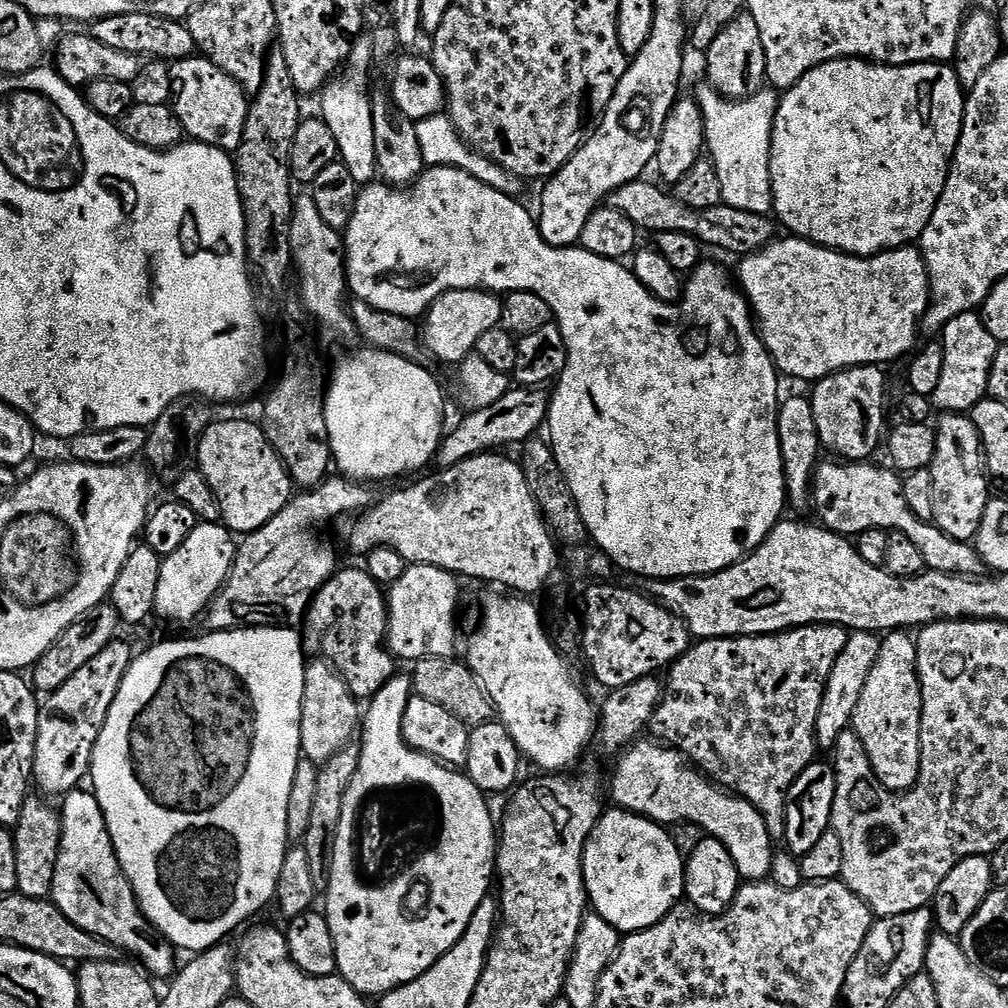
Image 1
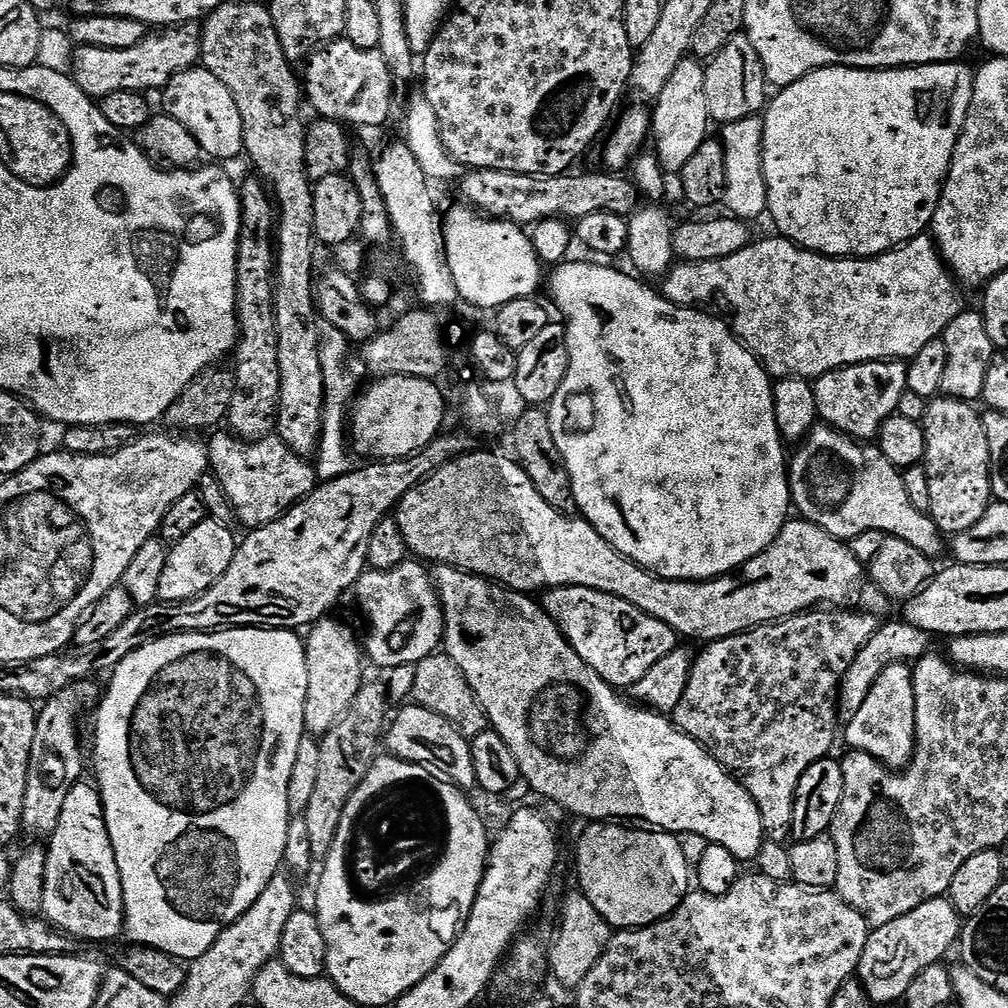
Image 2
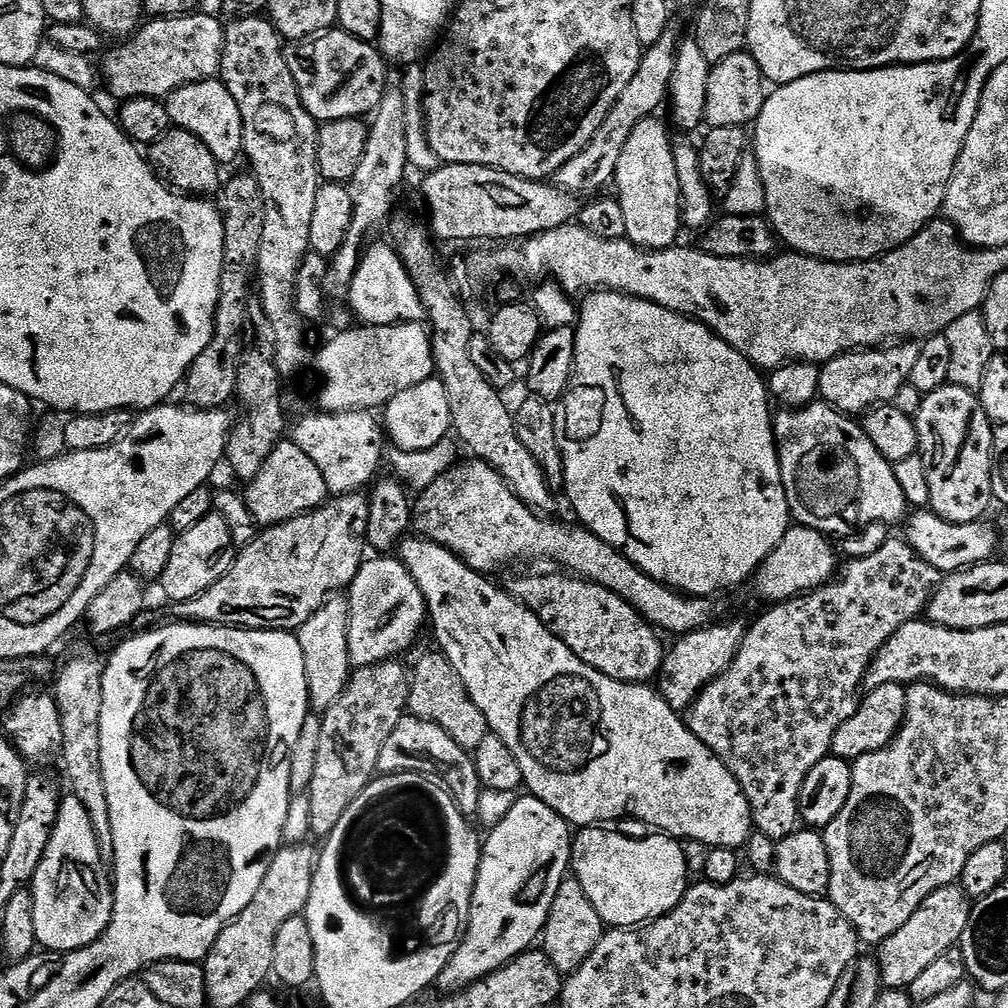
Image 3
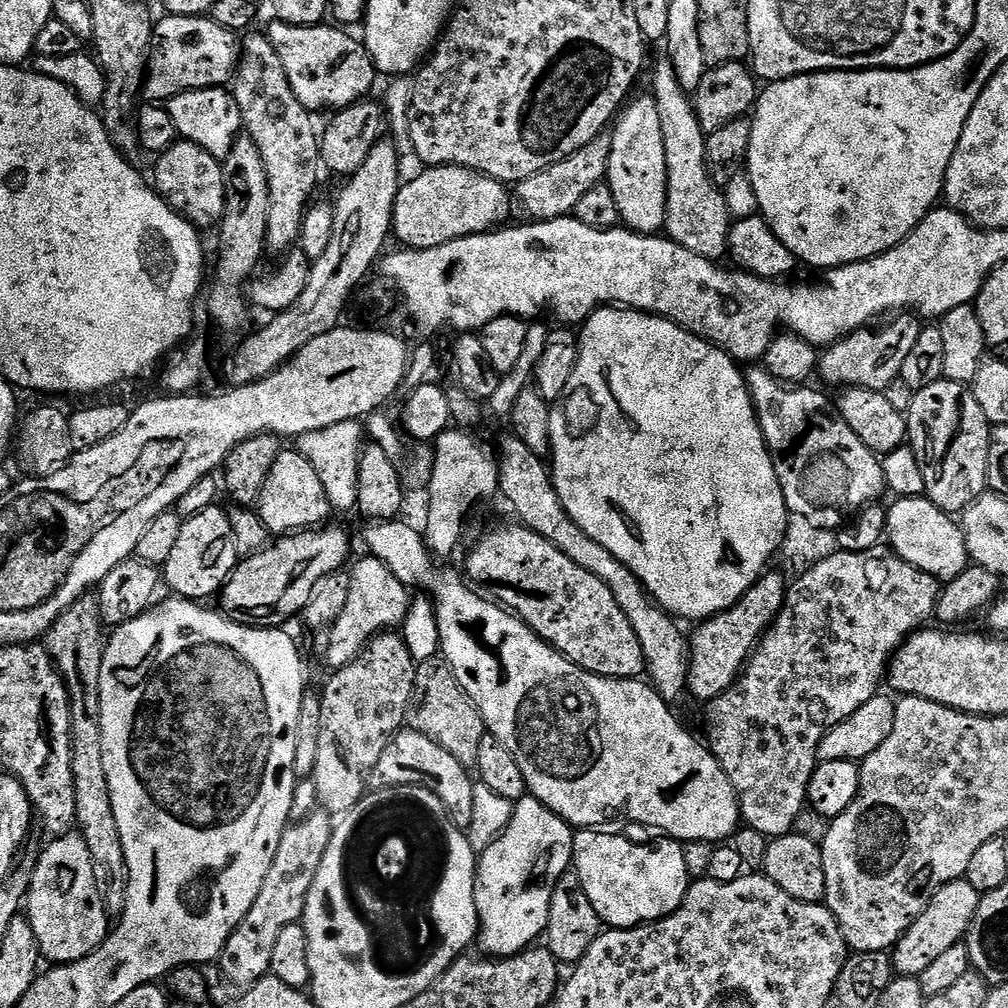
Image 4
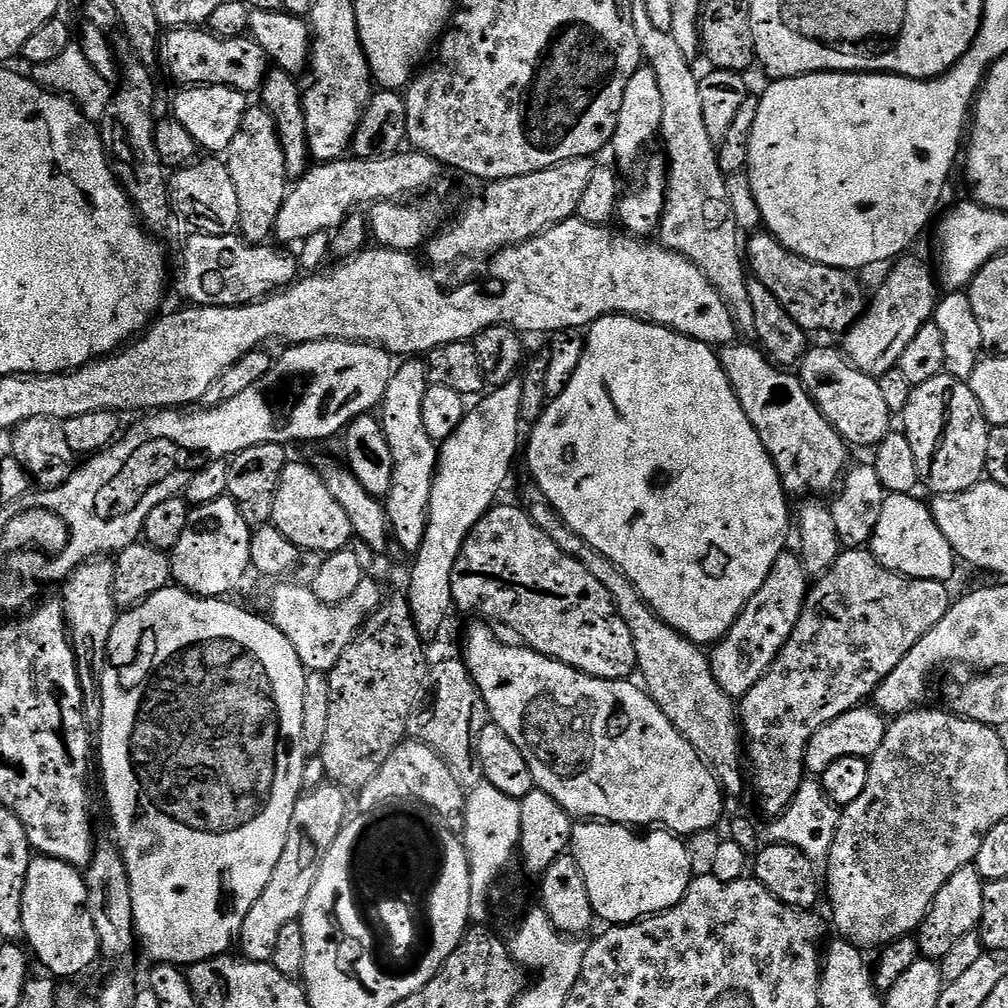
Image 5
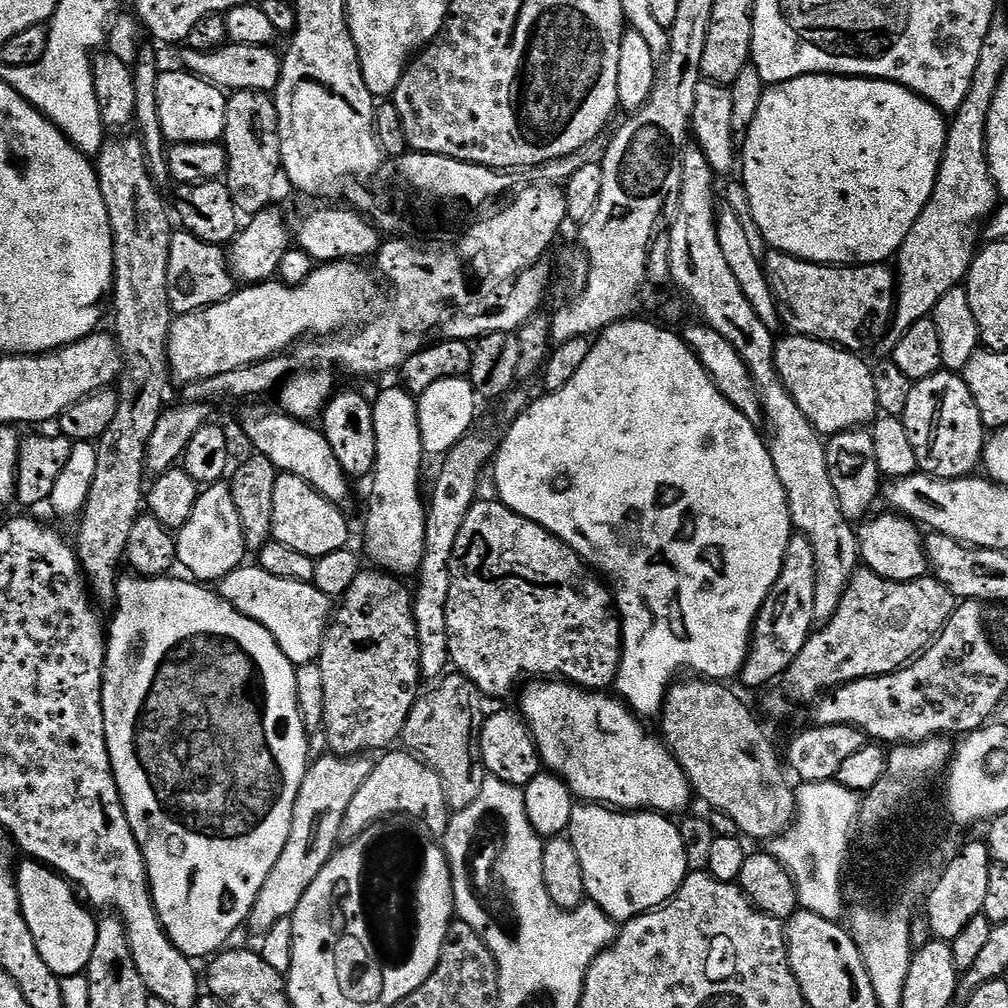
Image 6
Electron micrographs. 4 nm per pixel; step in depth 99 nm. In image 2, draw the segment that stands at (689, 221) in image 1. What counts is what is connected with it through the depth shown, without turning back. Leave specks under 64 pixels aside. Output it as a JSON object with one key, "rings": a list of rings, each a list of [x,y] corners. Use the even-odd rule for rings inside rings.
{"rings":[[[472,170],[459,181],[460,192],[477,213],[497,220],[511,220],[521,226],[533,226],[552,217],[577,222],[590,214],[609,212],[631,217],[638,207],[638,189],[631,179],[623,180],[619,171],[601,170],[585,176],[523,176],[498,170]],[[465,179],[465,180],[464,180]],[[464,180],[464,181],[463,181]]]}

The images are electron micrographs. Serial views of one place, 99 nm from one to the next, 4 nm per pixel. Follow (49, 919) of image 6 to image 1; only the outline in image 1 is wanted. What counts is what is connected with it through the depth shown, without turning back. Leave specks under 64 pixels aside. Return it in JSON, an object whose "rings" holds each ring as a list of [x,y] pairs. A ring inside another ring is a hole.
{"rings":[[[88,790],[68,793],[63,797],[62,804],[64,804],[64,808],[59,809],[60,853],[54,870],[50,897],[52,903],[58,906],[58,910],[62,910],[62,914],[66,914],[66,918],[70,918],[70,922],[74,922],[74,926],[82,926],[82,930],[102,938],[107,944],[112,944],[120,949],[121,953],[128,955],[129,952],[130,955],[137,956],[137,958],[132,958],[139,961],[145,973],[151,974],[153,977],[171,977],[178,968],[178,963],[176,964],[177,949],[173,948],[172,943],[144,917],[144,911],[141,910],[140,903],[136,900],[134,890],[120,868],[106,826],[106,818],[102,814],[102,806],[97,802],[95,795]]]}

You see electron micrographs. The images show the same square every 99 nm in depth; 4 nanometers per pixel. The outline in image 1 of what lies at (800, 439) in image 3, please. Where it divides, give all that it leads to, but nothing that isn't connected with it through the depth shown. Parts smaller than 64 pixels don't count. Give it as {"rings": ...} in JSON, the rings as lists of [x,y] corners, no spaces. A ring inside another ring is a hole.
{"rings":[[[821,459],[812,475],[810,493],[810,504],[814,512],[816,508],[815,519],[823,527],[845,538],[858,538],[871,528],[882,528],[889,534],[901,532],[922,553],[922,562],[927,571],[969,578],[983,577],[986,565],[978,554],[975,543],[950,538],[950,534],[946,534],[935,524],[914,515],[910,506],[906,506],[903,479],[891,467],[879,468],[872,463],[876,462]]]}

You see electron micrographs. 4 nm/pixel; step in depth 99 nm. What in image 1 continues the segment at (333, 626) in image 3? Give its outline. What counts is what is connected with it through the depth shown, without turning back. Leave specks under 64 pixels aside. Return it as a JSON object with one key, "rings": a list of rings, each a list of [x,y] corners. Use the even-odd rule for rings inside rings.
{"rings":[[[316,658],[304,669],[304,697],[300,723],[300,751],[303,759],[317,766],[325,764],[338,750],[353,743],[362,724],[362,704],[348,689],[348,683],[329,660]]]}

